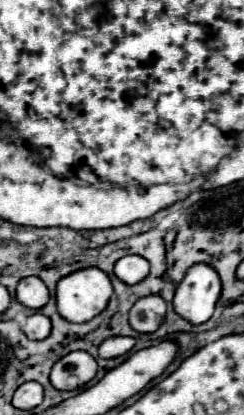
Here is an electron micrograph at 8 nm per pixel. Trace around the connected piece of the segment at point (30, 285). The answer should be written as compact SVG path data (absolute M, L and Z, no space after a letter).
M25 277L17 285L17 301L29 309L41 309L49 301L49 291L39 277Z

